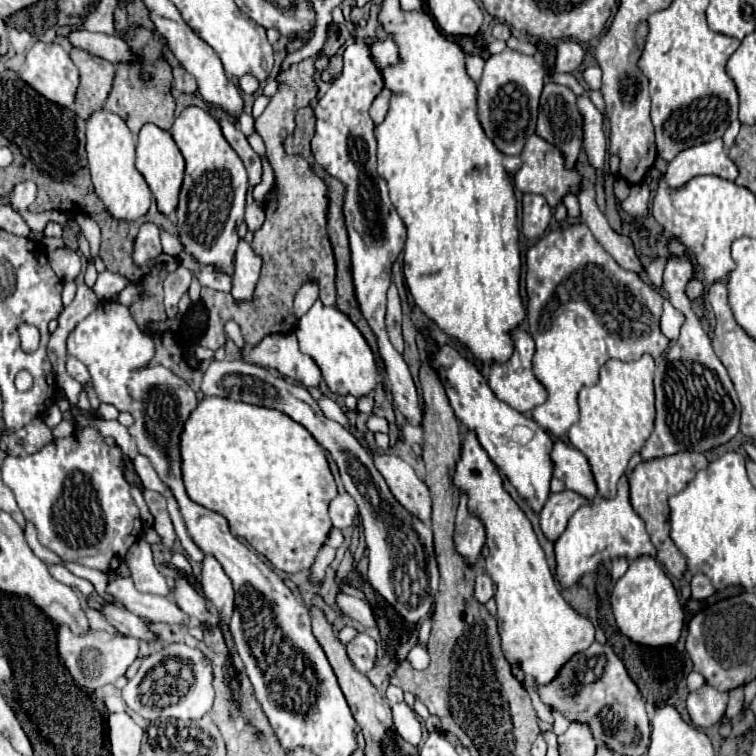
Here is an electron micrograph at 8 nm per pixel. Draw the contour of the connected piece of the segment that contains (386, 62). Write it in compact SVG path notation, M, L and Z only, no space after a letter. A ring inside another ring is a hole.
M386 37L386 39L382 39L380 43L372 45L370 51L372 51L372 59L376 61L376 65L378 65L380 69L386 69L386 67L390 67L390 65L398 65L398 61L400 61L400 57L398 57L398 47L394 45L392 37Z

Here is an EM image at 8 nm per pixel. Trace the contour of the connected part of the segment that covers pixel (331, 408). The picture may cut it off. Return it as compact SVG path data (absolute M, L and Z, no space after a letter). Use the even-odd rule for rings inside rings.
M322 397L320 401L318 401L318 405L320 405L320 409L322 409L322 413L328 417L328 419L332 419L332 421L338 421L342 427L346 427L348 431L350 431L350 421L348 421L348 417L344 415L344 411L332 401L332 399L328 399L328 397Z

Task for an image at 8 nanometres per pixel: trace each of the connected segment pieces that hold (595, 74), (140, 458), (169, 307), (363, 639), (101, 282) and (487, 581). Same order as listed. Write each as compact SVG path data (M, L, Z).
M592 65L592 67L584 69L584 81L588 83L590 89L600 89L600 77L602 77L602 73L600 73L598 65Z
M138 453L134 457L134 469L136 469L136 473L138 473L138 477L140 477L140 481L142 481L142 485L146 489L152 489L152 491L158 491L158 493L164 491L164 483L156 475L156 471L154 471L154 467L152 467L152 463L150 463L148 457L144 457L142 453Z
M182 265L168 273L166 279L164 279L164 307L166 307L166 315L170 319L176 319L178 317L178 299L188 291L188 285L190 285L190 271L184 269Z
M358 633L348 645L346 645L346 653L350 657L350 661L354 663L354 667L360 673L368 673L374 665L376 659L376 641L372 637L368 637L366 633Z
M100 273L98 281L94 285L94 293L100 301L108 301L114 293L120 293L122 289L126 289L130 285L130 281L122 275L116 273Z
M478 571L476 587L474 587L474 597L480 603L488 603L492 599L492 595L494 595L494 583L492 583L492 579L484 571Z

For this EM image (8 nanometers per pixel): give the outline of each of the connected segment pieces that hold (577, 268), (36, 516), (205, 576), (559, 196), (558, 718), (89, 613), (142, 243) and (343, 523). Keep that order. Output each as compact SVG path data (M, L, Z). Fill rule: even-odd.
M572 223L568 229L558 229L540 237L526 253L526 267L528 325L536 341L532 359L534 375L548 389L546 403L538 405L532 415L548 433L562 437L578 421L578 391L582 385L594 385L598 381L598 371L608 359L636 361L644 353L656 359L668 349L670 339L660 331L664 299L642 283L636 273L622 269L584 223Z
M76 429L72 435L64 439L54 439L50 441L50 445L42 447L38 453L32 453L28 457L6 457L2 465L2 479L14 491L24 517L36 525L38 541L66 561L82 563L82 559L86 557L106 557L108 565L98 569L106 573L116 571L116 567L126 555L126 549L142 533L138 507L130 495L130 485L124 479L122 451L118 445L106 445L96 433L96 429Z
M212 555L204 557L200 585L202 585L204 595L218 609L218 613L224 619L230 619L232 611L234 611L234 589L232 589L232 581L224 573L222 565Z
M532 135L532 137L528 137L520 157L522 157L522 167L514 175L514 185L522 193L538 193L538 195L542 195L548 201L550 207L556 207L570 193L580 195L584 177L578 173L576 167L572 167L572 169L566 167L566 157L564 157L564 153L558 147L550 145L548 141L544 141L538 135Z
M552 709L552 717L554 717L554 725L552 725L552 731L554 731L556 735L564 733L564 731L568 729L568 725L570 725L570 721L566 719L566 715L564 715L564 713L558 713L558 711L554 711L554 709Z
M86 609L86 619L90 621L90 629L106 629L110 633L116 633L116 629L112 625L106 623L106 619L98 613L98 611L92 611L92 609Z
M144 223L136 235L136 241L134 241L134 253L132 253L134 265L148 263L150 259L158 257L160 253L162 253L162 247L160 247L158 227L154 223Z
M338 495L330 501L330 519L332 525L338 529L346 529L352 525L358 509L356 509L356 501L350 495Z

